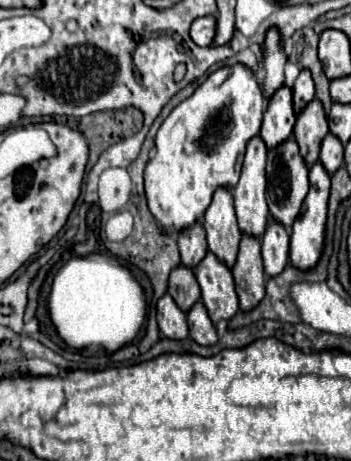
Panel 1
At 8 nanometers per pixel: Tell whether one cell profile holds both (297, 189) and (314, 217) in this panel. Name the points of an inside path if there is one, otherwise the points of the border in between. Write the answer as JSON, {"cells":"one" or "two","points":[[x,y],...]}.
{"cells":"two","points":[[289,229],[296,220],[296,217],[301,213],[303,200],[307,197],[308,189],[310,188],[308,177],[310,167]]}

